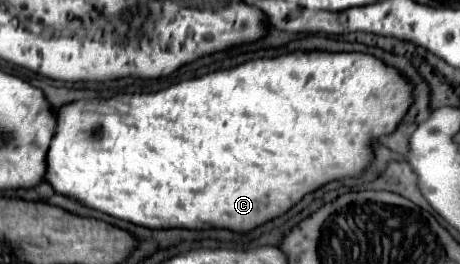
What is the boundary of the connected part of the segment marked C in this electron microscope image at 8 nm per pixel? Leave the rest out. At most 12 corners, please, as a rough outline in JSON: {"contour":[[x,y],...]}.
{"contour":[[289,53],[57,109],[45,179],[249,233],[361,177],[413,83]]}

